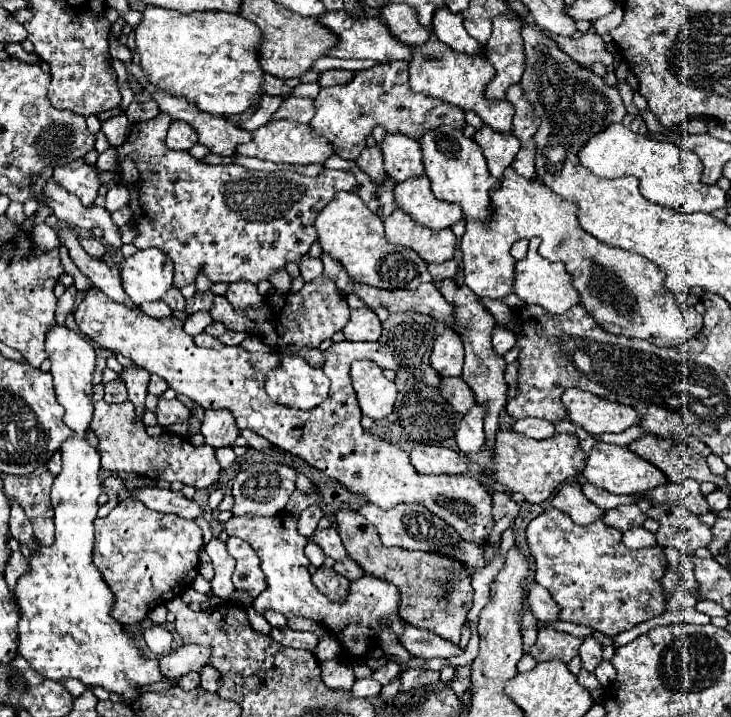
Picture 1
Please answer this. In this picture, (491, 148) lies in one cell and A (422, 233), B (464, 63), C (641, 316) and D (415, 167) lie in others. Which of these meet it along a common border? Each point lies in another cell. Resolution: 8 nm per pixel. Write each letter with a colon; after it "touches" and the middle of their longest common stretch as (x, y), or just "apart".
A: apart
B: touches (496, 130)
C: touches (503, 173)
D: apart

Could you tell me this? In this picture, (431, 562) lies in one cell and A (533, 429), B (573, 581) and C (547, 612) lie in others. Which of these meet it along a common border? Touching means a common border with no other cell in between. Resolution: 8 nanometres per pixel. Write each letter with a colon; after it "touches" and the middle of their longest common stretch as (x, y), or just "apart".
A: apart
B: apart
C: apart

